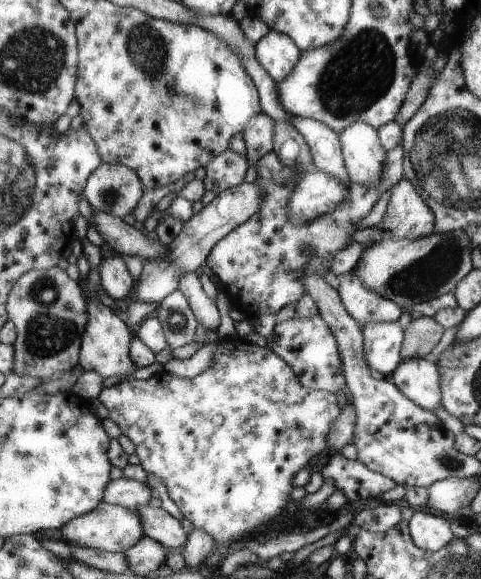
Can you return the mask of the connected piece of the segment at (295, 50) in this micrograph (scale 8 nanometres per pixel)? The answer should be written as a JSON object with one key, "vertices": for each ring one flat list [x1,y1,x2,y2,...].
{"vertices":[[270,29,256,45,259,63,277,82,282,82,302,57,302,50,290,35]]}

